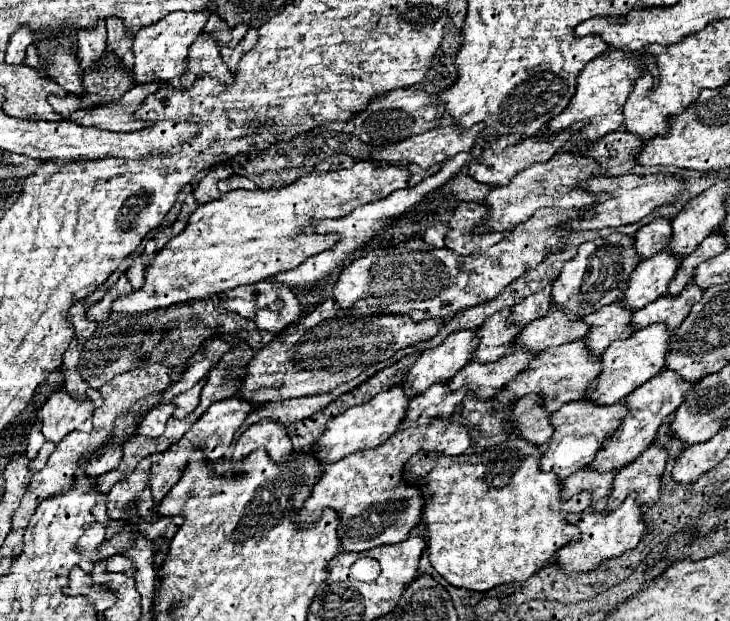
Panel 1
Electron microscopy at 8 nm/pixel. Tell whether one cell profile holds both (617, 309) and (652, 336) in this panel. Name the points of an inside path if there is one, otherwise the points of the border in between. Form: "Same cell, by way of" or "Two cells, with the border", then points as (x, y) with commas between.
Two cells, with the border (600, 357), (612, 342), (629, 338), (633, 331)

